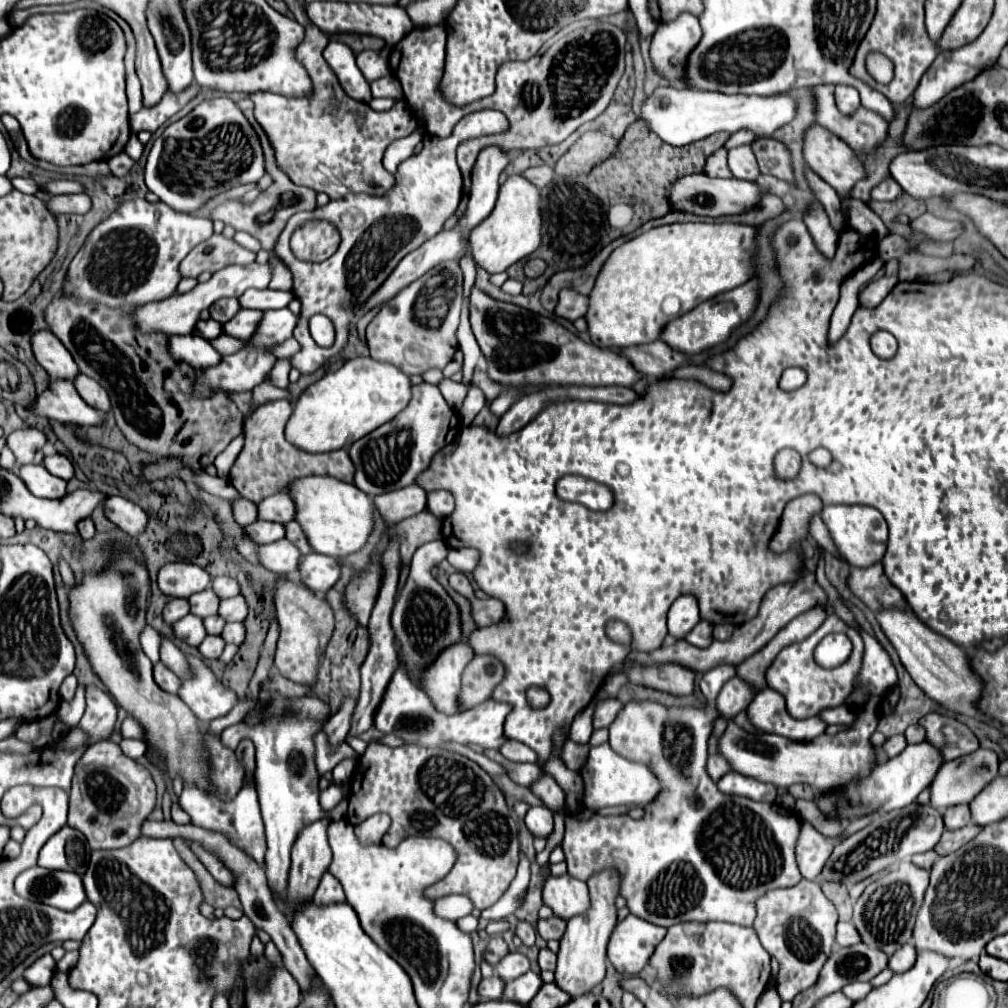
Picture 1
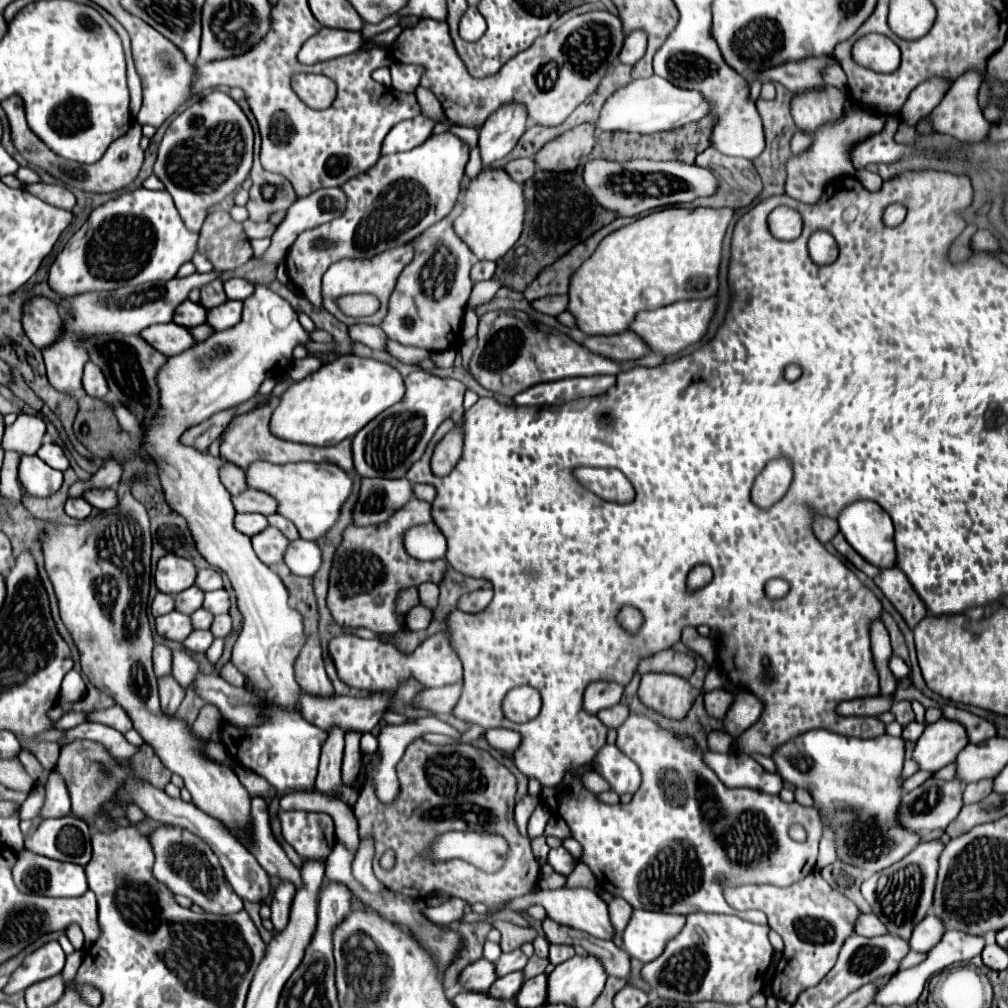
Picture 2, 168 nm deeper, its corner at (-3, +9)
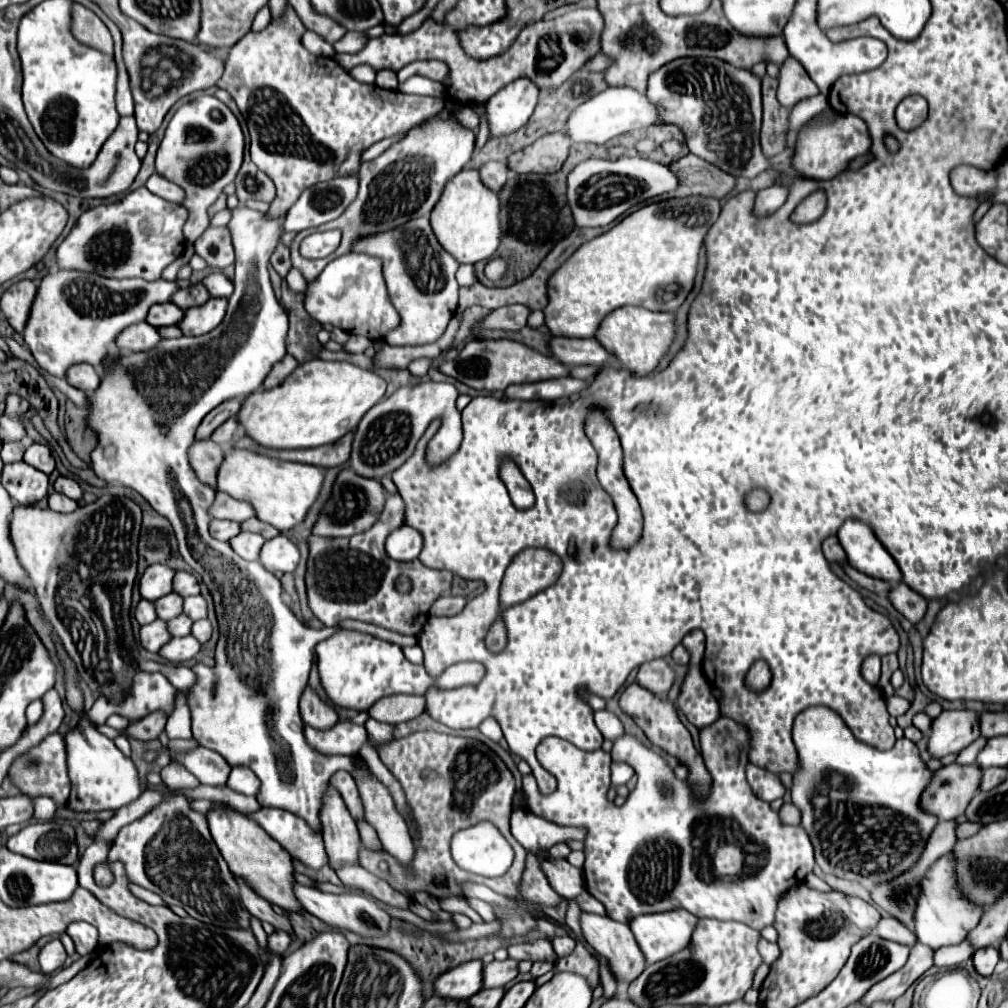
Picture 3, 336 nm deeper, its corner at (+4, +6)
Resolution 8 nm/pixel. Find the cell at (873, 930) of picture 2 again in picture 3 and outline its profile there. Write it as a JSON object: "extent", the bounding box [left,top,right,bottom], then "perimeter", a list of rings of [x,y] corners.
{"extent":[875,917,917,947],"perimeter":[[[883,917],[879,921],[879,925],[875,927],[875,933],[879,937],[885,937],[885,939],[891,939],[897,943],[905,943],[909,947],[917,943],[917,935],[911,929],[907,929],[903,923],[897,923],[893,917]]]}

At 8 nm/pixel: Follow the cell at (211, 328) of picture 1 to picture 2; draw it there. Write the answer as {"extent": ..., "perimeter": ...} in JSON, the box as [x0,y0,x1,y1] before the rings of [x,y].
{"extent":[174,300,208,328],"perimeter":[[[186,300],[184,304],[180,304],[180,306],[176,308],[174,322],[180,324],[180,326],[186,326],[186,328],[194,328],[194,326],[204,324],[204,322],[206,322],[206,316],[208,316],[208,310],[206,310],[204,306]]]}

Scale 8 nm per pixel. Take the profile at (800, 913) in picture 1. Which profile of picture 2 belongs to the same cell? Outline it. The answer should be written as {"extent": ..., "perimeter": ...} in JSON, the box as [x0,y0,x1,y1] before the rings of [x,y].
{"extent":[724,872,858,1004],"perimeter":[[[810,872],[804,880],[790,884],[788,888],[776,888],[772,884],[746,884],[736,888],[724,888],[724,898],[732,908],[746,906],[762,910],[768,916],[768,926],[784,940],[784,954],[778,962],[772,992],[776,998],[794,1004],[798,994],[810,986],[816,986],[828,970],[834,966],[842,942],[852,934],[858,918],[858,908],[840,892],[832,890],[820,872]]]}

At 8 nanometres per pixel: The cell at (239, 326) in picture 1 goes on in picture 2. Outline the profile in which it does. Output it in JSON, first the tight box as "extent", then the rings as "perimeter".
{"extent":[208,300,242,330],"perimeter":[[[228,300],[226,304],[220,304],[218,308],[208,310],[208,324],[214,330],[226,330],[232,328],[236,322],[240,322],[240,314],[242,314],[242,302],[238,300]]]}

